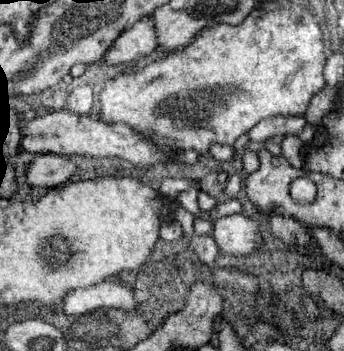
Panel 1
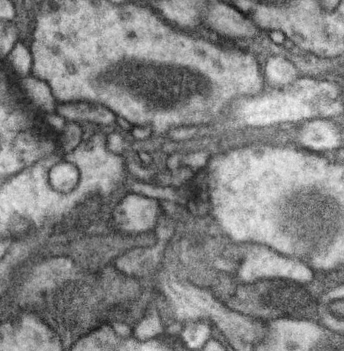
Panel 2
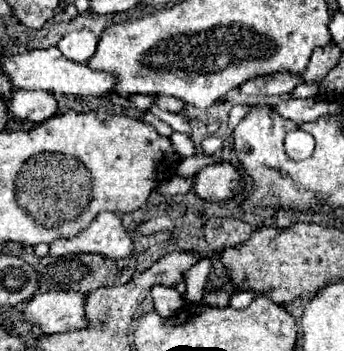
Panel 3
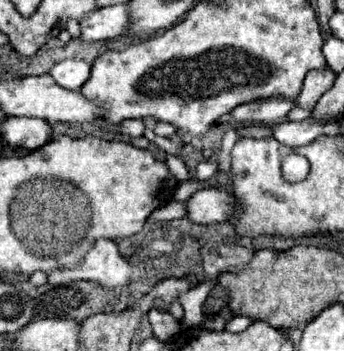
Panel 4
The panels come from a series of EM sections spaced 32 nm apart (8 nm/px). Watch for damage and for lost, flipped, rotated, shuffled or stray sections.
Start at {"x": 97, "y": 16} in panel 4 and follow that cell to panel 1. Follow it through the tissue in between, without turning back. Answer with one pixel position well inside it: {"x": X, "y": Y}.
{"x": 137, "y": 43}

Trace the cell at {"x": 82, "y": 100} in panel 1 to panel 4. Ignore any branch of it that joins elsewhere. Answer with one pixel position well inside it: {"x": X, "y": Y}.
{"x": 71, "y": 74}

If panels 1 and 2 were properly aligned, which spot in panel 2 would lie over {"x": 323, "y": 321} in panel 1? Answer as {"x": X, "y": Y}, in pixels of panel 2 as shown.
{"x": 54, "y": 308}

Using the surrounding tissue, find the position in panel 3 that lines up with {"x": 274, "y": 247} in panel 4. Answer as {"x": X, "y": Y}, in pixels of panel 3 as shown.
{"x": 277, "y": 224}

